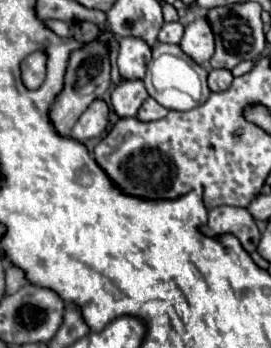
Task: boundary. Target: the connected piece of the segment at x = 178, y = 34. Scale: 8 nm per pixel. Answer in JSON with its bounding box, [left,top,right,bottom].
[159,22,183,44]

